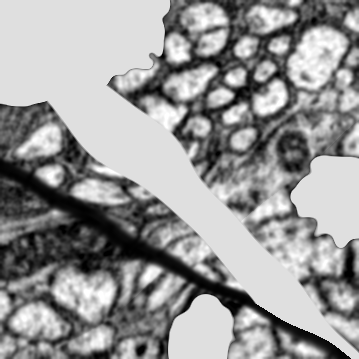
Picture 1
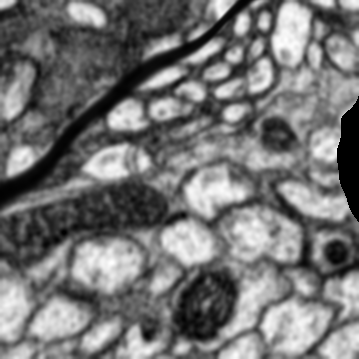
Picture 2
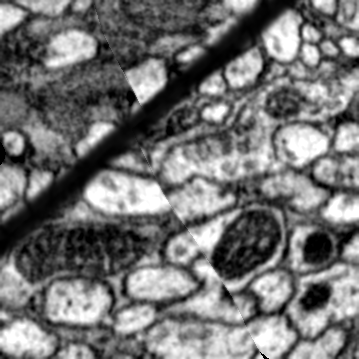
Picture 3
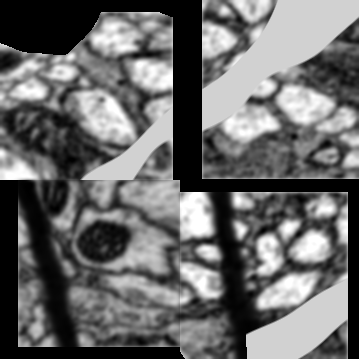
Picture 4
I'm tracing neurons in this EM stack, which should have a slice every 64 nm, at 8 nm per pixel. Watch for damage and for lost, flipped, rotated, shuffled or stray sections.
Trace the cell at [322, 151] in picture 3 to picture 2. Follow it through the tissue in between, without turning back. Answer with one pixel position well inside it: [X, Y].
[329, 144]

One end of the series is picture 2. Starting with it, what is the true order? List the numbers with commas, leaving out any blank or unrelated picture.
2, 1, 4, 3

